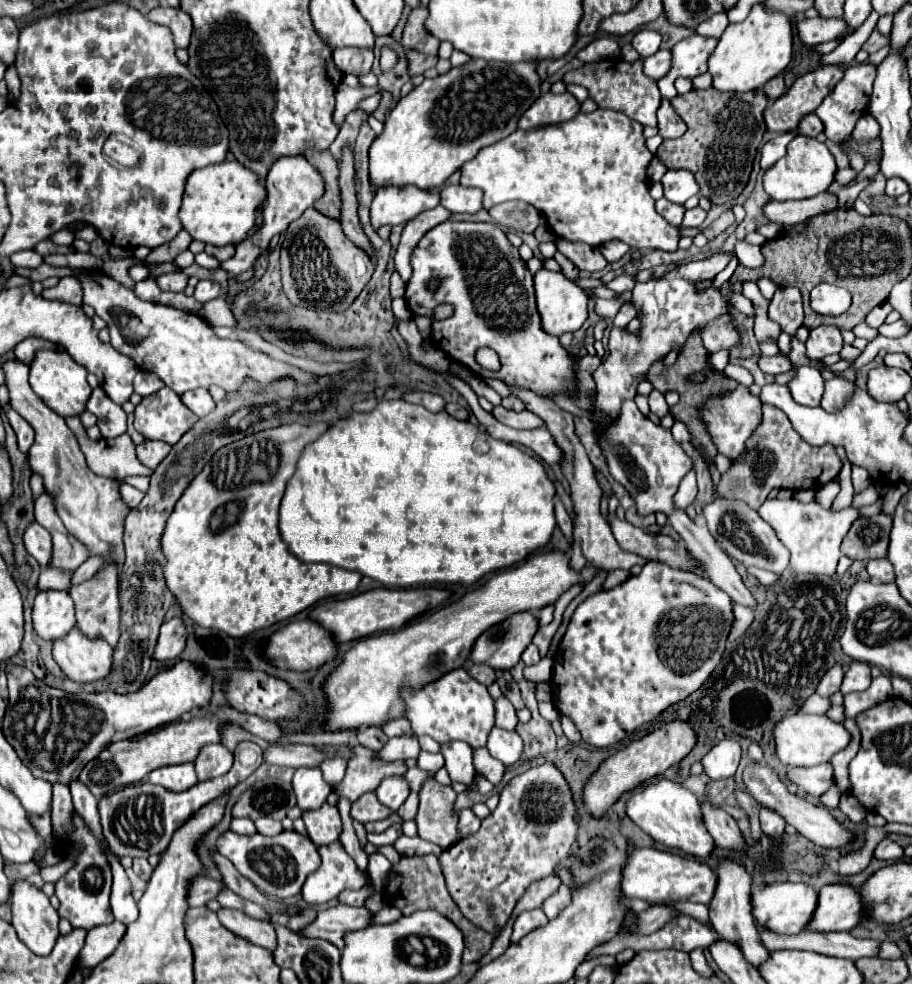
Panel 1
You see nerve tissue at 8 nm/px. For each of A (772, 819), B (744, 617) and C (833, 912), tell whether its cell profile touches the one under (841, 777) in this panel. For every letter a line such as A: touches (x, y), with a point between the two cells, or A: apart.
A: apart
B: apart
C: apart

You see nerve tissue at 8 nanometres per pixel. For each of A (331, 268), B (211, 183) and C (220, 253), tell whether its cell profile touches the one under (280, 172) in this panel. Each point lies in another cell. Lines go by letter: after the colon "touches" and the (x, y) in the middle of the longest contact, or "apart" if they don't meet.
A: touches (317, 199)
B: touches (266, 195)
C: touches (231, 257)

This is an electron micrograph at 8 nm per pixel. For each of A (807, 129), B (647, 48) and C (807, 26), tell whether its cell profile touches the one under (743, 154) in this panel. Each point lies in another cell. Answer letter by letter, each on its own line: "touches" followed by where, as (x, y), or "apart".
A: apart
B: apart
C: apart

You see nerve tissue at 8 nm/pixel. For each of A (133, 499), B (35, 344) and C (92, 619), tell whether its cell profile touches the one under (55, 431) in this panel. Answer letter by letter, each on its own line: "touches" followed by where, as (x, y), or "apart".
A: touches (121, 497)
B: touches (22, 361)
C: touches (114, 563)

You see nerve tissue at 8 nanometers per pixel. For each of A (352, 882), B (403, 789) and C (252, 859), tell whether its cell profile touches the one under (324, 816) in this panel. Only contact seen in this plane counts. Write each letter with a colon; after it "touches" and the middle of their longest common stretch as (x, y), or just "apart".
A: touches (328, 844)
B: apart
C: touches (311, 839)

